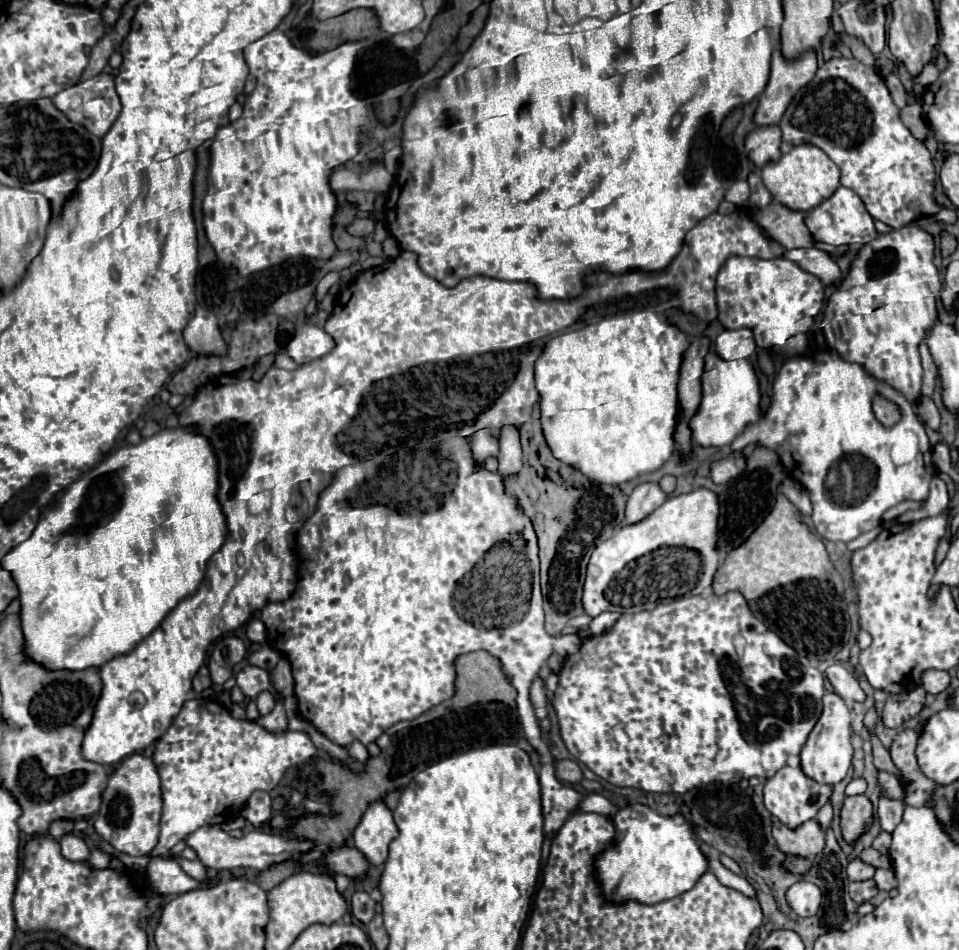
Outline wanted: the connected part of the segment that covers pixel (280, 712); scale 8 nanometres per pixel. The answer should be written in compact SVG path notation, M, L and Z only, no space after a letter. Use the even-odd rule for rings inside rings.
M282 695L276 701L276 707L268 713L268 715L261 716L258 725L262 725L268 731L284 731L288 727L288 719L286 719L286 711L284 711L284 699Z

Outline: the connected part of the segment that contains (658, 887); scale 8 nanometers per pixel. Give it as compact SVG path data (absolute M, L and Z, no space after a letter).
M632 803L616 811L614 825L614 843L596 861L596 875L610 901L634 899L648 905L666 901L690 891L710 869L692 823L682 815L664 817L642 803Z

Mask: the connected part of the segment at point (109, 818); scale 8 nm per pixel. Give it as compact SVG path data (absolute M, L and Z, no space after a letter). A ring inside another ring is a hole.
M132 755L126 757L120 763L120 767L116 767L114 773L110 775L98 819L94 821L94 829L116 851L126 853L130 857L140 857L148 855L158 843L160 813L162 813L162 797L160 797L160 777L156 773L156 765L152 763L150 757Z

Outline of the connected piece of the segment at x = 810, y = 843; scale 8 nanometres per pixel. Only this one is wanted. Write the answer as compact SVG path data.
M810 819L796 829L790 829L784 823L776 821L774 829L772 829L772 835L774 835L776 843L780 845L780 851L784 851L786 855L814 857L826 845L824 829L820 827L820 823L816 819Z

